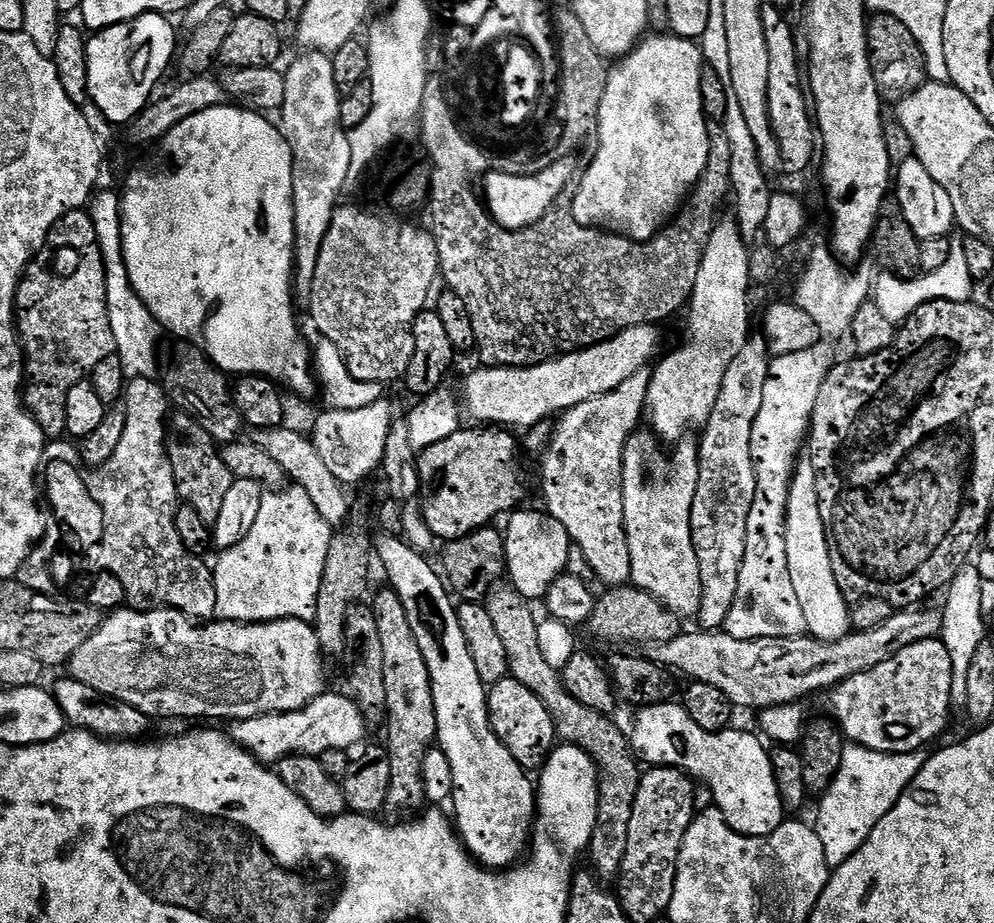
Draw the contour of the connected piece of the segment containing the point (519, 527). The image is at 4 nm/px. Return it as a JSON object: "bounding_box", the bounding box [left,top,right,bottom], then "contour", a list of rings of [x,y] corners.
{"bounding_box":[503,509,572,602],"contour":[[[519,509],[509,515],[508,532],[503,533],[504,537],[504,563],[506,565],[506,576],[512,587],[518,590],[518,594],[529,602],[543,601],[550,590],[551,583],[563,575],[567,564],[567,552],[572,546],[566,532],[566,526],[558,522],[556,518],[548,514],[547,511]]]}

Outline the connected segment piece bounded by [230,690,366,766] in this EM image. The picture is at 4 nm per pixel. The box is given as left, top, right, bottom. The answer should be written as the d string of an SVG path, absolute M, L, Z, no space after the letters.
M325 691L306 706L293 712L275 712L272 716L255 716L249 720L237 720L231 725L231 739L241 748L247 748L261 764L275 765L288 757L323 757L323 752L340 752L352 748L364 736L366 723L359 706L347 694Z

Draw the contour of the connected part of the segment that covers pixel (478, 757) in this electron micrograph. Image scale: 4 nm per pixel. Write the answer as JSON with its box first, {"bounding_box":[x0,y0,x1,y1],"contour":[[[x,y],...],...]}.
{"bounding_box":[374,532,536,869],"contour":[[[385,532],[375,537],[374,556],[380,559],[388,575],[387,583],[398,594],[402,610],[406,610],[410,630],[414,630],[418,650],[422,650],[426,670],[430,670],[436,739],[450,761],[450,770],[454,770],[450,807],[456,811],[454,827],[460,842],[481,868],[511,869],[521,859],[520,851],[529,847],[534,831],[536,789],[533,777],[494,734],[488,720],[486,686],[482,678],[478,678],[474,658],[470,658],[470,646],[466,646],[466,634],[462,634],[458,622],[457,605],[452,604],[453,597],[441,573],[437,569],[435,572],[428,558],[404,538]]]}

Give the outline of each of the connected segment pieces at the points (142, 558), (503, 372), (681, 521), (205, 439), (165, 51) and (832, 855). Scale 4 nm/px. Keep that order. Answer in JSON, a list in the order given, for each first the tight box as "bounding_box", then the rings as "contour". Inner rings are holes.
[{"bounding_box":[103,528,216,622],"contour":[[[108,528],[107,540],[104,542],[105,554],[103,554],[105,571],[114,574],[118,578],[118,582],[122,582],[124,587],[124,599],[131,607],[137,610],[147,610],[150,608],[173,608],[196,622],[208,622],[216,616],[216,591],[214,590],[214,582],[212,581],[213,569],[208,568],[203,563],[201,557],[195,556],[190,550],[186,550],[186,546],[182,546],[182,538],[178,538],[178,530],[176,528]]]},{"bounding_box":[464,324,660,430],"contour":[[[639,324],[622,330],[601,344],[581,348],[578,352],[565,352],[559,358],[533,364],[530,368],[480,366],[477,372],[469,374],[464,384],[464,404],[476,419],[473,421],[487,422],[492,426],[521,424],[524,430],[531,430],[547,421],[547,416],[555,417],[590,398],[606,394],[622,386],[626,378],[638,374],[638,370],[648,368],[657,359],[660,336],[656,331],[657,325]]]},{"bounding_box":[622,431,702,618],"contour":[[[637,431],[629,437],[624,447],[624,465],[622,466],[622,498],[624,499],[624,530],[628,539],[630,552],[630,570],[632,571],[631,583],[642,591],[650,593],[654,598],[658,598],[658,602],[662,602],[668,608],[669,612],[673,612],[678,618],[684,616],[699,617],[700,603],[702,602],[702,574],[698,570],[698,554],[694,554],[694,542],[692,541],[692,507],[694,506],[694,494],[698,490],[698,474],[700,473],[700,454],[698,444],[695,439],[684,438],[675,445],[676,453],[672,456],[672,464],[666,457],[660,453],[661,445],[658,443],[657,437],[651,431]],[[648,476],[652,479],[652,484],[644,484],[648,480]]]},{"bounding_box":[166,411,234,526],"contour":[[[177,411],[167,421],[166,443],[177,497],[187,507],[198,510],[202,522],[209,526],[214,525],[234,479],[230,470],[226,470],[226,462],[222,462],[216,441],[210,438],[210,434],[206,434],[206,430],[202,430],[196,419],[185,412]]]},{"bounding_box":[88,12,178,125],"contour":[[[147,12],[133,20],[115,24],[88,40],[88,98],[112,124],[127,125],[149,105],[156,83],[170,68],[178,52],[176,32],[167,15]]]},{"bounding_box":[814,743,927,869],"contour":[[[847,743],[842,759],[831,783],[819,799],[818,814],[814,819],[816,833],[822,841],[829,869],[837,868],[865,844],[871,830],[890,812],[904,795],[905,789],[927,760],[925,751],[882,752]]]}]

